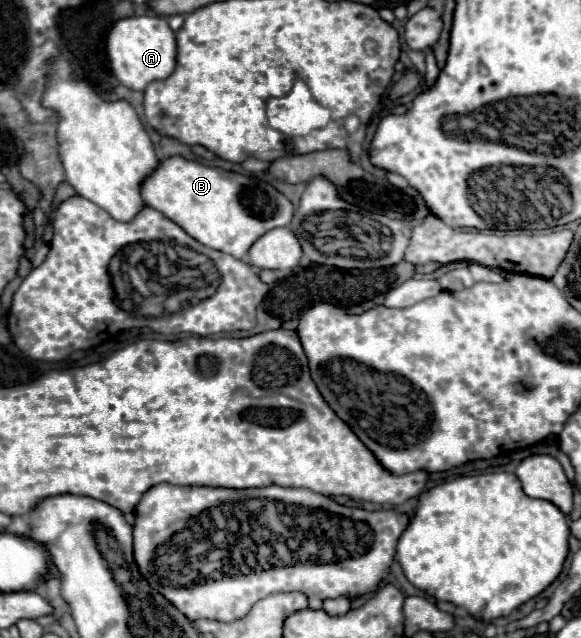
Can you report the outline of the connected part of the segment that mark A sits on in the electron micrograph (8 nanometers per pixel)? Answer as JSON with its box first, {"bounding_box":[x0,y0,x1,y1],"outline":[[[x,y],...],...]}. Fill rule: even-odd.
{"bounding_box":[106,16,176,90],"outline":[[[128,16],[118,20],[106,36],[106,56],[112,74],[132,90],[144,90],[154,80],[164,80],[176,66],[176,38],[162,16]]]}

